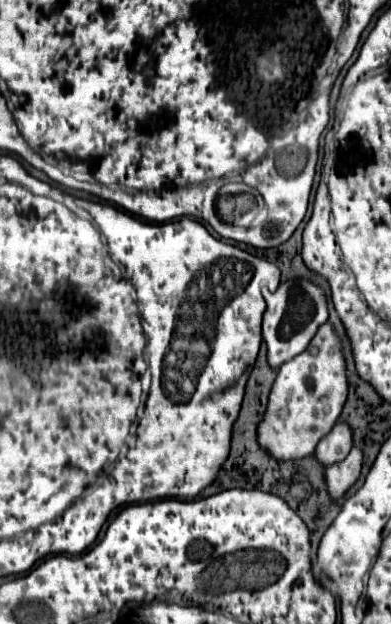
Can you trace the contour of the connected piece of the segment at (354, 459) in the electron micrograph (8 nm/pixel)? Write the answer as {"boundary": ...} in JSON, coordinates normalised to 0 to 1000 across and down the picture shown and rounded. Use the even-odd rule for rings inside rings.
{"boundary":[[[913,715],[898,718],[893,731],[867,740],[852,744],[831,753],[831,776],[836,776],[836,788],[852,801],[867,801],[887,792],[887,785],[918,769],[918,756],[923,756],[923,737],[928,728]]]}

